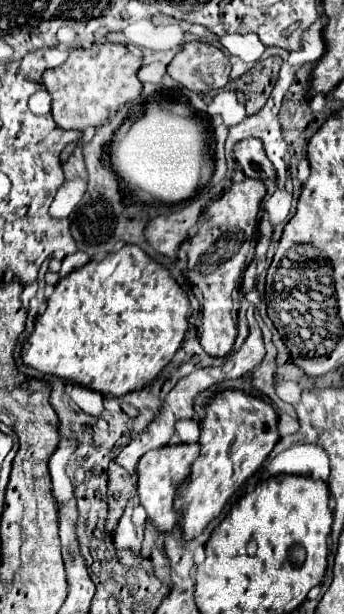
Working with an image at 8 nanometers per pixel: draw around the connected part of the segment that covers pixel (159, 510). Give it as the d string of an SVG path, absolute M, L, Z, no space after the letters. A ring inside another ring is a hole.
M179 444L179 446L165 446L159 450L147 452L147 456L141 456L137 464L137 492L139 492L139 504L147 510L149 522L159 528L159 532L167 534L179 524L179 512L175 512L175 496L181 484L187 482L187 476L191 474L191 464L195 462L199 454L199 444Z

